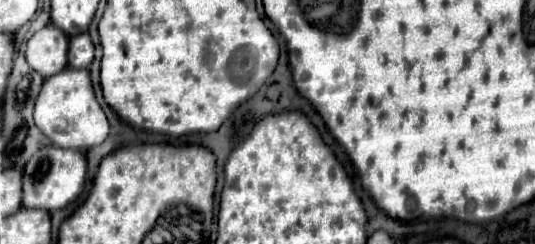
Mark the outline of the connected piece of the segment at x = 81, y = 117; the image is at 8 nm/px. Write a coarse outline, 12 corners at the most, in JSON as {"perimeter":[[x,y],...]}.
{"perimeter":[[66,67],[36,97],[36,127],[80,151],[110,131],[88,69]]}

